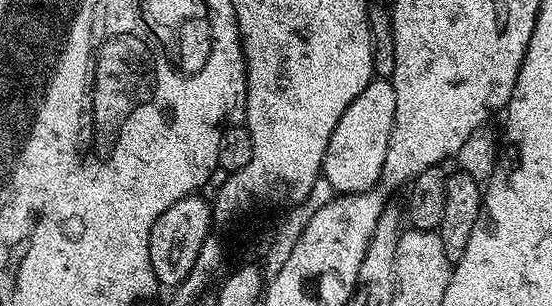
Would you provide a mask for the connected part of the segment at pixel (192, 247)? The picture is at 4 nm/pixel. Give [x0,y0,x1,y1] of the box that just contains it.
[150,193,213,289]

